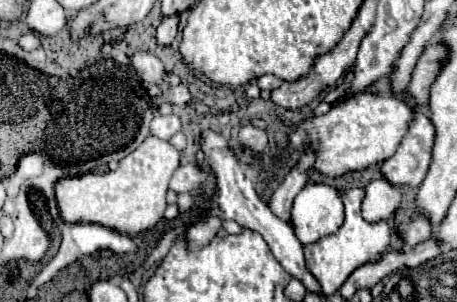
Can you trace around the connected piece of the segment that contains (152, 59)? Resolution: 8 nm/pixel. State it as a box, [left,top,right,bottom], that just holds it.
[132,52,166,84]

